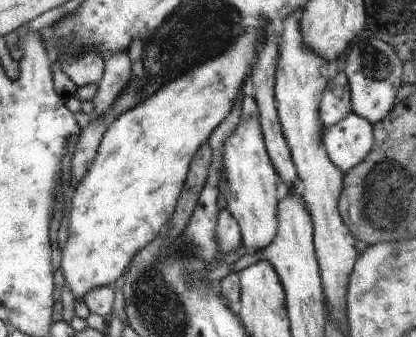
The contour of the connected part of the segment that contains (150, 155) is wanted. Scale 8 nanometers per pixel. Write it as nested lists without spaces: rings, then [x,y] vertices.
[[[261,27],[245,28],[244,31],[241,31],[232,40],[230,45],[227,44],[227,46],[223,48],[223,52],[219,52],[217,56],[211,57],[210,59],[195,65],[193,68],[190,68],[182,75],[171,79],[168,83],[165,83],[159,91],[154,92],[152,96],[148,96],[145,102],[133,107],[130,111],[121,113],[115,120],[109,122],[108,127],[104,132],[103,142],[100,143],[96,160],[93,162],[92,166],[89,167],[88,174],[85,175],[85,178],[74,190],[71,202],[71,212],[69,214],[69,240],[67,240],[62,252],[61,249],[56,249],[56,257],[59,258],[59,265],[61,270],[63,270],[63,276],[65,278],[64,281],[67,282],[67,286],[71,289],[75,298],[82,298],[86,292],[91,291],[92,288],[95,287],[107,285],[113,286],[115,280],[127,272],[133,256],[137,255],[140,251],[143,251],[153,240],[157,240],[157,237],[160,236],[160,232],[163,231],[163,228],[171,222],[173,210],[175,210],[175,206],[178,206],[177,198],[179,198],[179,194],[182,194],[184,190],[193,159],[195,159],[201,146],[211,138],[213,132],[218,130],[223,120],[233,112],[233,108],[235,104],[237,104],[235,103],[235,98],[241,94],[241,86],[243,86],[245,78],[247,78],[249,74],[252,74],[252,69],[256,66],[258,49],[265,42],[266,32]]]

